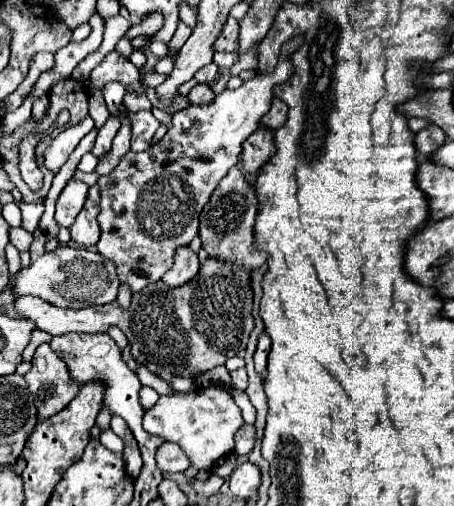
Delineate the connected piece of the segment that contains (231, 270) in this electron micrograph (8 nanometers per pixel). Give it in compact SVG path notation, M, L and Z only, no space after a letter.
M208 256L206 262L202 262L196 278L192 278L190 282L176 286L176 288L166 288L162 280L148 284L142 292L136 292L132 296L132 302L126 310L120 308L118 302L110 302L104 306L88 306L88 308L58 308L36 296L20 296L16 300L16 310L20 316L34 320L34 324L40 330L52 336L62 336L70 332L98 334L98 332L108 332L108 328L112 326L118 326L128 338L130 354L134 356L134 360L146 366L152 374L170 382L176 376L194 378L196 372L204 374L212 370L214 366L220 366L228 358L238 356L240 352L246 350L250 332L254 330L252 298L254 298L254 292L252 292L252 272L250 270L238 266L236 262L224 262L216 256Z

